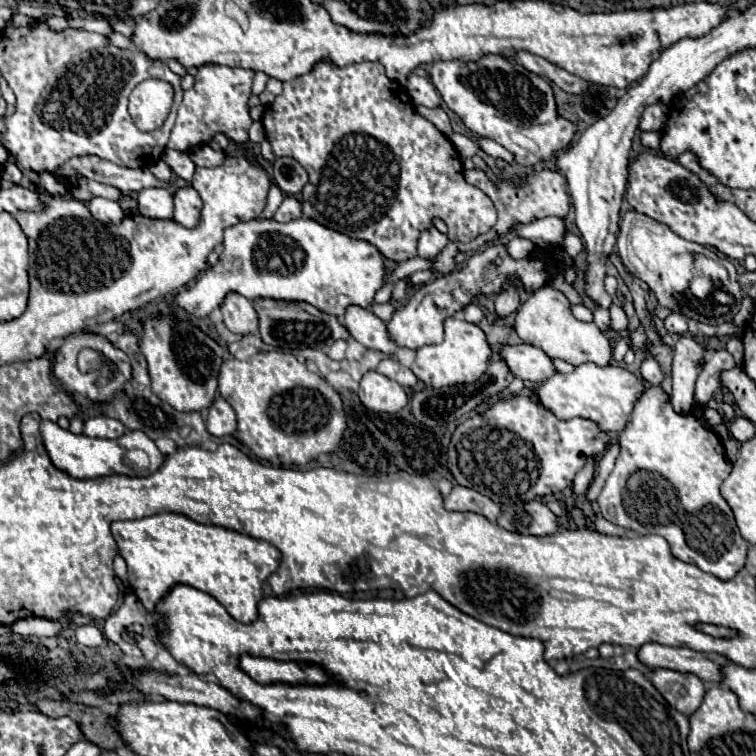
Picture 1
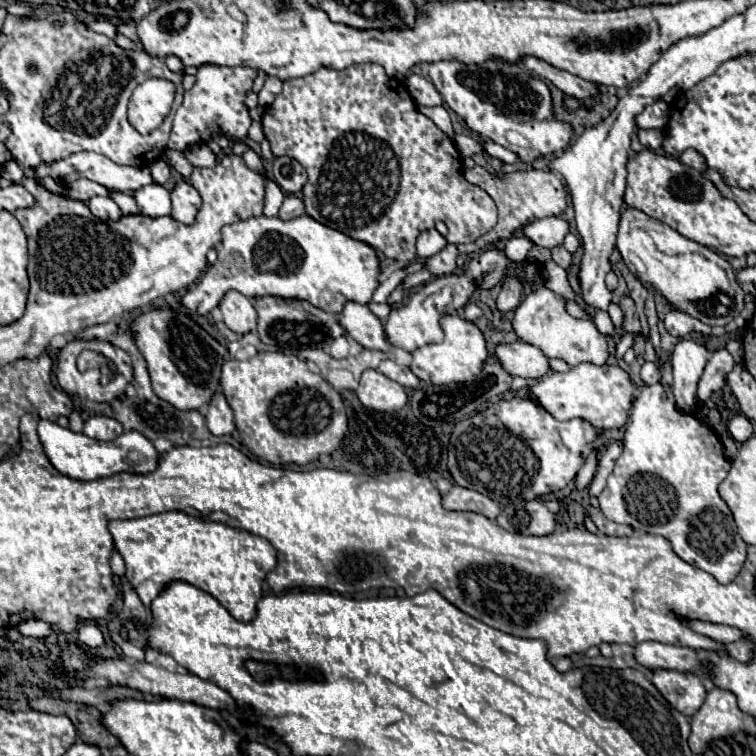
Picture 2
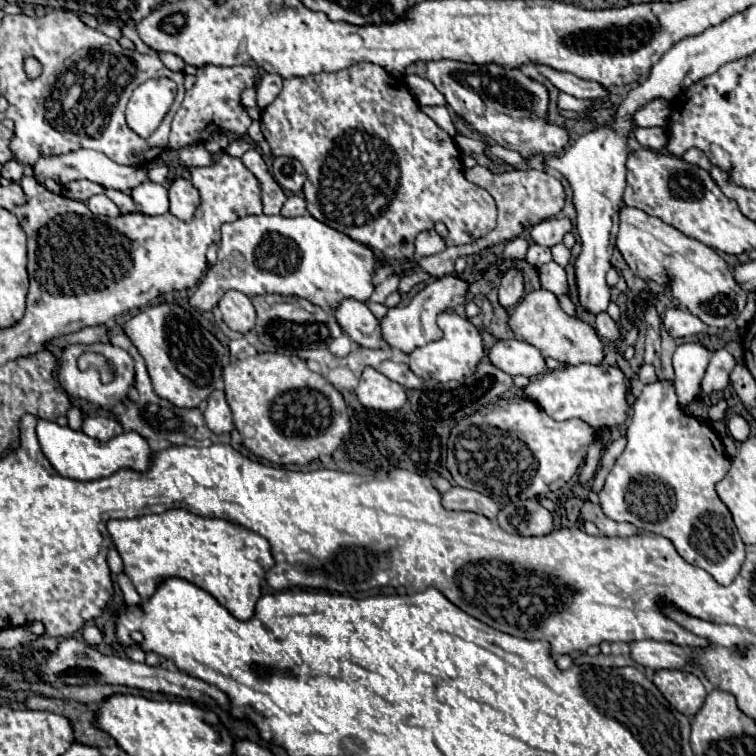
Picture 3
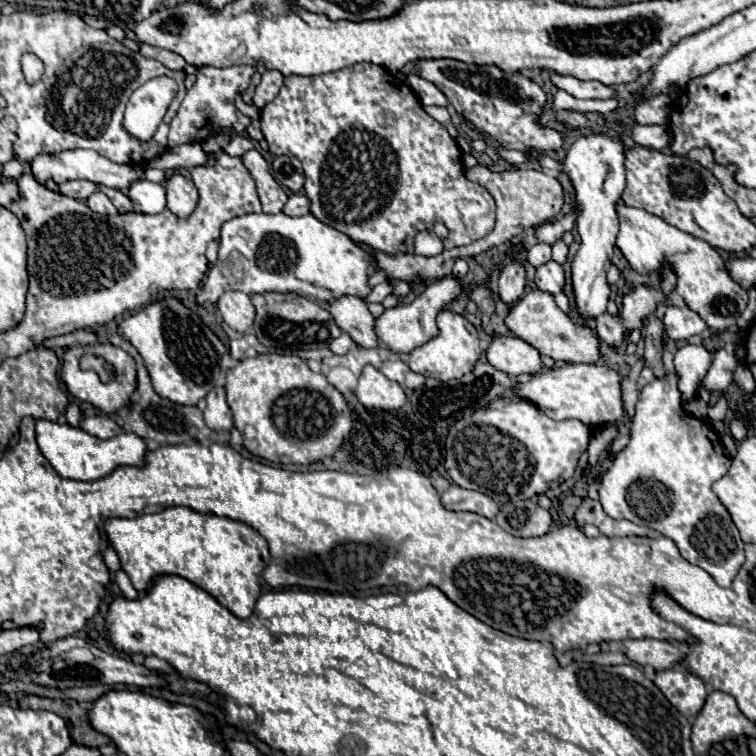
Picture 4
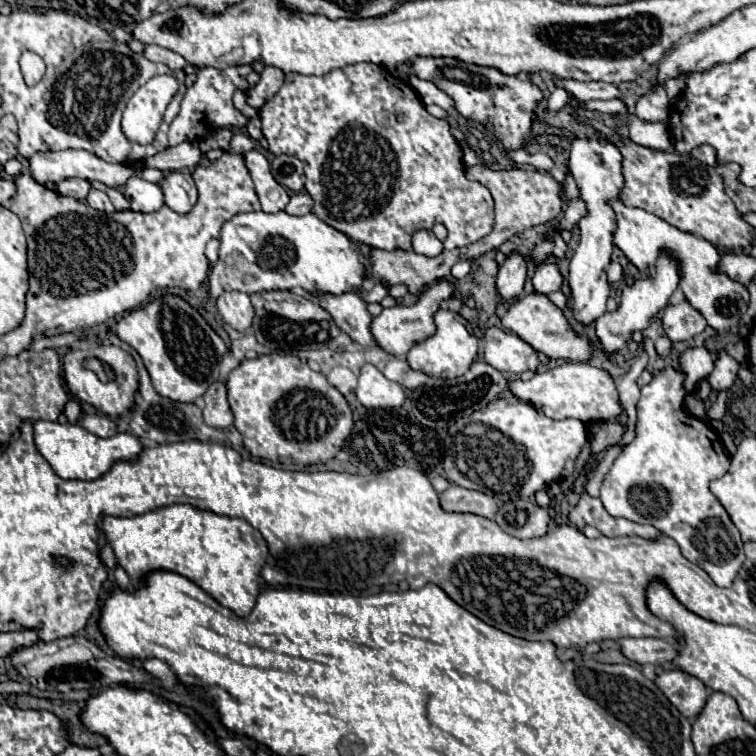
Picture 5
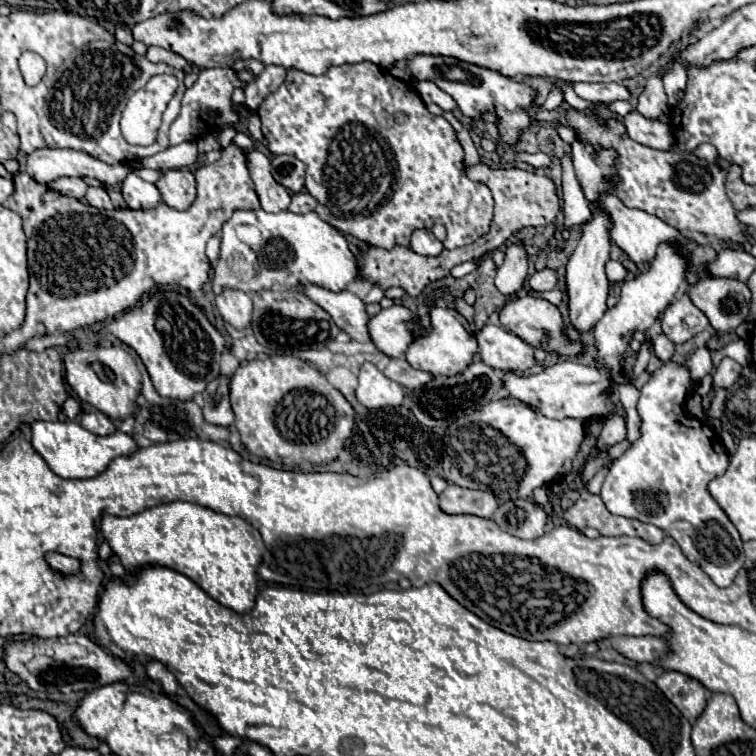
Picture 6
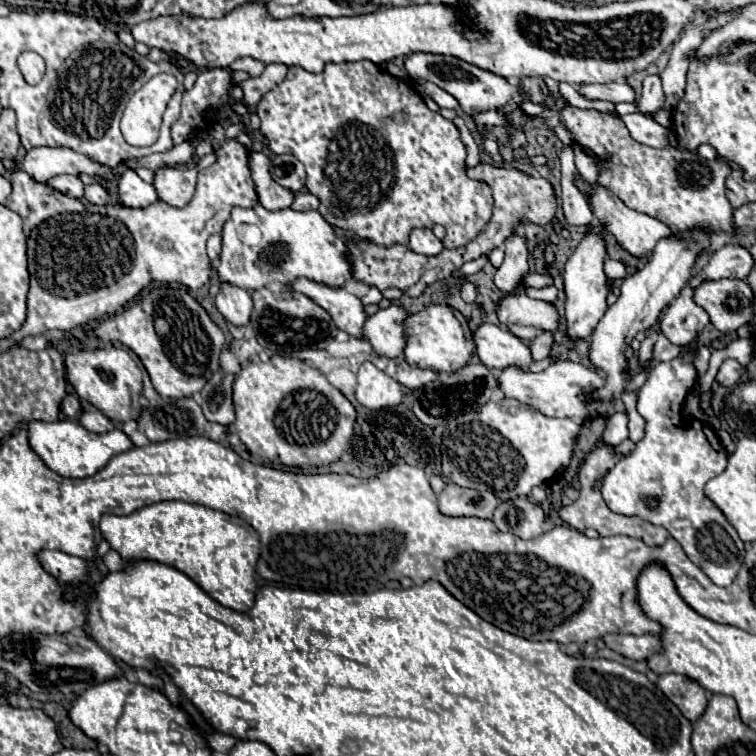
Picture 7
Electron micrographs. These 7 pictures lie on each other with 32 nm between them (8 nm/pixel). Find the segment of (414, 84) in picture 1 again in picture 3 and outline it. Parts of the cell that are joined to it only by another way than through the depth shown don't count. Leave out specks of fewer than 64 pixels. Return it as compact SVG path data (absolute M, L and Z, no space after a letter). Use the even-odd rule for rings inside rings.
M410 74L410 76L406 76L406 84L420 104L426 104L426 106L444 106L446 104L446 98L436 90L436 86L422 76Z

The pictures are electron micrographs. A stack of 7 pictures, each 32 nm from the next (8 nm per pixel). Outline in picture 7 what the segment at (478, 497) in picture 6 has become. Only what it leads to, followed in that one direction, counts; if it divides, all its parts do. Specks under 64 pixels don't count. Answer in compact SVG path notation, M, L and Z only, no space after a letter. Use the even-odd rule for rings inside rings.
M452 482L438 494L438 510L444 516L474 516L474 518L492 518L498 506L498 498L492 490L472 490L460 488Z

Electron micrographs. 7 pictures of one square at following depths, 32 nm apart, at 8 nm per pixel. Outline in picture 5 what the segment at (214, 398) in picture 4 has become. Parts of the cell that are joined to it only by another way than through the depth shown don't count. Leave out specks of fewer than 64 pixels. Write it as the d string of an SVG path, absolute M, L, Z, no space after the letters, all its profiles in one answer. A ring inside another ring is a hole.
M216 382L212 384L212 388L208 388L208 392L204 394L204 422L208 426L214 428L230 428L234 422L232 410L228 406L228 398L226 398L226 384L224 382Z

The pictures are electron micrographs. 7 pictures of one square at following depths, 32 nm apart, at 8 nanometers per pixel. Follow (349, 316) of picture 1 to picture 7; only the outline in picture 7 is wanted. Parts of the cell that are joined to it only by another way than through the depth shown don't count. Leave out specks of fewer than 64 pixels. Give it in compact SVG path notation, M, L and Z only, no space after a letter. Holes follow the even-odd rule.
M294 280L292 284L286 284L286 288L290 292L302 292L318 306L322 306L340 330L360 340L364 338L362 326L366 322L366 314L362 302L354 294L348 294L344 288L328 288L326 284L316 284L314 280Z

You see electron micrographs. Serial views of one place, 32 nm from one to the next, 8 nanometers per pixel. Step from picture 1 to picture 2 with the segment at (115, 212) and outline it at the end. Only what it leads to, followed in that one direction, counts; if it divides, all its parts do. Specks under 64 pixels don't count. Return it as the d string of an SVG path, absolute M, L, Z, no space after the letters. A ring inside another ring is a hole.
M94 196L92 200L88 200L88 208L96 218L110 218L110 220L118 220L122 216L120 208L116 206L116 202L108 196Z

